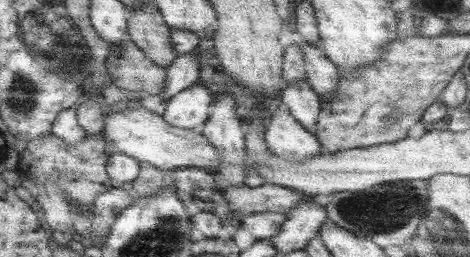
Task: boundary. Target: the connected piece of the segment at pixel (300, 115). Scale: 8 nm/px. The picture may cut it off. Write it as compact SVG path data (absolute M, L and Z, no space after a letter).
M305 80L293 82L285 86L279 96L289 110L289 116L293 116L309 132L315 132L317 118L321 112L321 100L311 92L307 82Z

